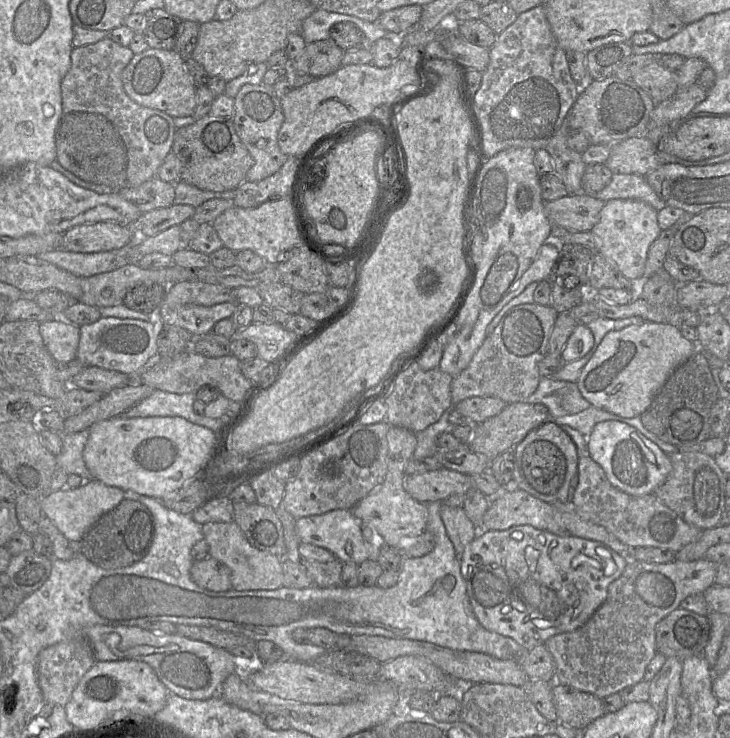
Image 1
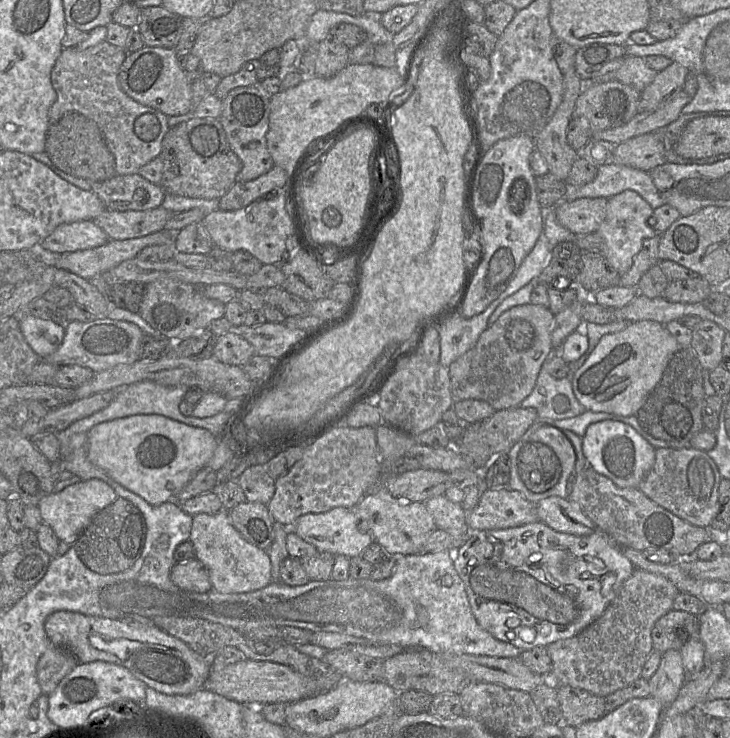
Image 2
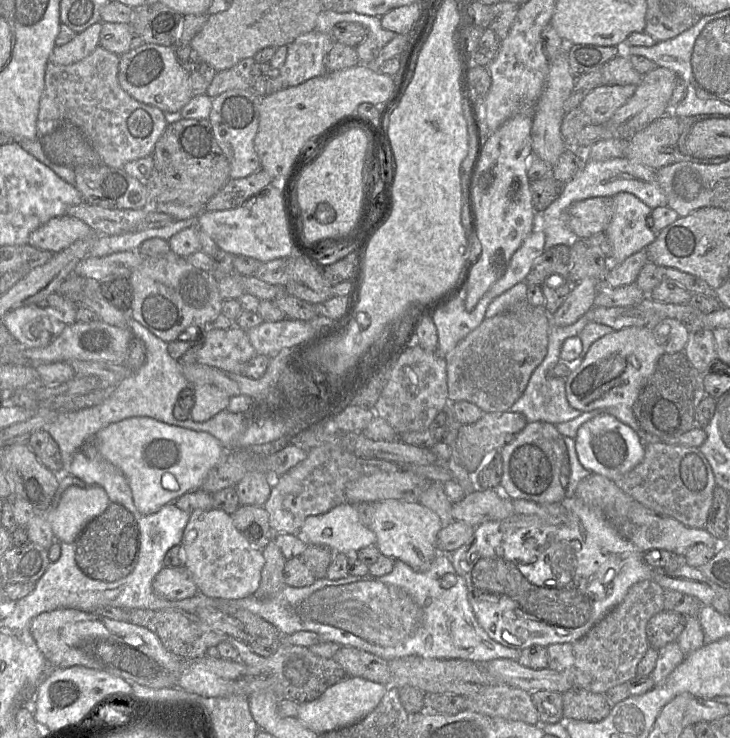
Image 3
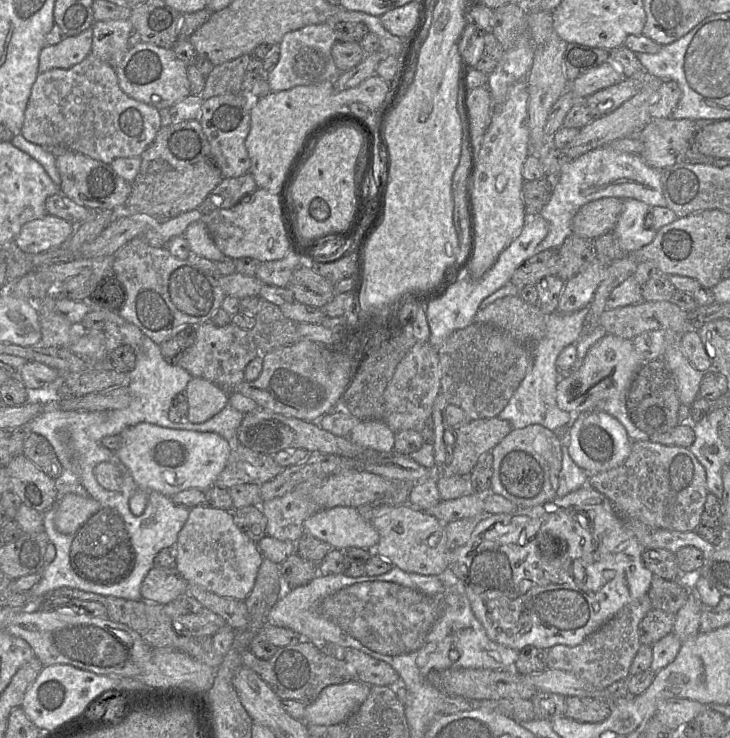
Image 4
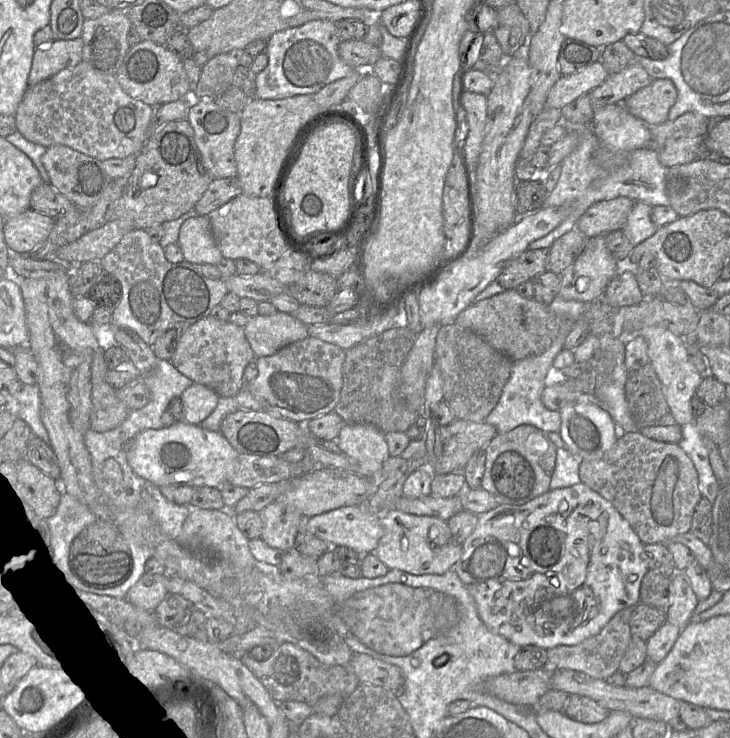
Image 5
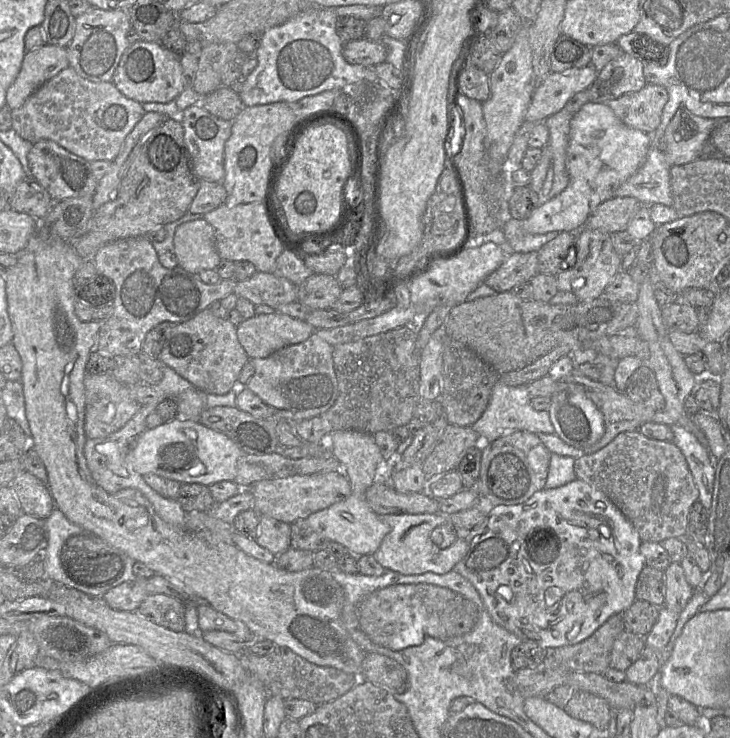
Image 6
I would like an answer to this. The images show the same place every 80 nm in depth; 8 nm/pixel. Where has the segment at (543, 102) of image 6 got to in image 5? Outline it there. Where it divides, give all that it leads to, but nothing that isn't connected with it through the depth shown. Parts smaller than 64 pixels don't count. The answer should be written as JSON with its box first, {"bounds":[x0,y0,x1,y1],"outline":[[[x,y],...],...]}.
{"bounds":[545,61,609,109],"outline":[[[598,61],[580,71],[562,76],[550,89],[545,108],[563,109],[582,95],[589,94],[609,76],[609,71]]]}

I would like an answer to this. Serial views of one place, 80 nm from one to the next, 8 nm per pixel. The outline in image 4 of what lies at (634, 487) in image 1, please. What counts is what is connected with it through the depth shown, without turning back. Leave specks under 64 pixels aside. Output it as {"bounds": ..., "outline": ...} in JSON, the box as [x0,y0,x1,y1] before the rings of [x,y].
{"bounds":[568,410,632,475],"outline":[[[587,410],[575,414],[570,430],[568,450],[573,461],[589,475],[620,466],[630,455],[632,441],[624,426],[613,416],[600,411]]]}

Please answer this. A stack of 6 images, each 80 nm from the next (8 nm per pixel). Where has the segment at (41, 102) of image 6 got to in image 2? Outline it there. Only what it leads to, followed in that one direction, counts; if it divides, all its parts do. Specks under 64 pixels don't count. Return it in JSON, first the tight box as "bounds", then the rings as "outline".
{"bounds":[48,40,170,175],"outline":[[[105,40],[85,50],[63,48],[50,76],[57,97],[48,111],[49,125],[72,111],[95,121],[115,158],[117,175],[138,174],[142,166],[158,157],[163,138],[170,128],[165,114],[134,101],[121,90],[118,74],[127,55],[126,49]]]}

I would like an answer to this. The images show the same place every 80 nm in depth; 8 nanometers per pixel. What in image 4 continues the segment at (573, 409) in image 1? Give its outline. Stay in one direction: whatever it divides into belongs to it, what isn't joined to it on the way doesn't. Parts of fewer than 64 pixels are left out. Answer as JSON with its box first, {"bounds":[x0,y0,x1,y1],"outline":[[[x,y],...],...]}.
{"bounds":[498,305,588,431],"outline":[[[588,305],[569,314],[553,312],[547,316],[546,335],[532,351],[532,365],[510,398],[507,406],[498,414],[498,418],[510,422],[513,429],[523,428],[532,424],[540,424],[555,431],[568,423],[572,414],[561,410],[556,401],[558,373],[556,359],[560,352],[570,344],[576,343],[581,337],[584,319],[588,313]]]}

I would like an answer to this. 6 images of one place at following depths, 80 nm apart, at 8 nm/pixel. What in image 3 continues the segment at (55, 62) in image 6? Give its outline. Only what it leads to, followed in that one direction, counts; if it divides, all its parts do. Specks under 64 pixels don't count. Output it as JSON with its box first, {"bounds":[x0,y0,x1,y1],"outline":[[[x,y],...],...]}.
{"bounds":[48,22,103,65],"outline":[[[103,22],[94,23],[62,46],[55,46],[48,62],[57,65],[71,65],[86,58],[99,45]]]}

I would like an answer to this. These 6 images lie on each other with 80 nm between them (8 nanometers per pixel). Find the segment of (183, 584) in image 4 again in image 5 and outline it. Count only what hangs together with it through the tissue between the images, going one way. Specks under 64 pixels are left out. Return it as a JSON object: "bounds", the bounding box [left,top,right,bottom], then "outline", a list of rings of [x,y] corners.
{"bounds":[125,574,168,611],"outline":[[[144,574],[129,589],[125,599],[140,609],[154,611],[168,593],[167,579],[165,574]]]}

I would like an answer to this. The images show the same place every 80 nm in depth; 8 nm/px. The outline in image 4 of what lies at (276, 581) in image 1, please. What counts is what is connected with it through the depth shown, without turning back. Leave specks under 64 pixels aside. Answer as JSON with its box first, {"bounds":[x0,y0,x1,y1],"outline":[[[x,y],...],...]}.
{"bounds":[175,505,264,601],"outline":[[[199,505],[190,508],[186,523],[175,543],[177,550],[176,570],[188,582],[218,596],[244,601],[251,593],[264,557],[257,544],[251,541],[235,524],[233,511]]]}

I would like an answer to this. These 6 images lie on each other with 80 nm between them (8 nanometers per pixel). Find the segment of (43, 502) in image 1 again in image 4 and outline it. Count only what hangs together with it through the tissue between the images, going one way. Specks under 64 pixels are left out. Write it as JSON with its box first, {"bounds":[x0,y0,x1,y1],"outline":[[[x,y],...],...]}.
{"bounds":[54,493,100,535],"outline":[[[69,493],[59,504],[54,518],[55,527],[62,534],[75,535],[100,509],[100,503],[89,495]]]}

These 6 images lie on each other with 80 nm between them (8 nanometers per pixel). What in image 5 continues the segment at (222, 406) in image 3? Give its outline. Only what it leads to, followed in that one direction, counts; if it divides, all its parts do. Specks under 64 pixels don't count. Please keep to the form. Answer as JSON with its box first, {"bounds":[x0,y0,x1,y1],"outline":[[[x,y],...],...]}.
{"bounds":[180,383,220,425],"outline":[[[192,383],[180,398],[183,403],[182,420],[199,425],[215,410],[220,396],[202,384]]]}

